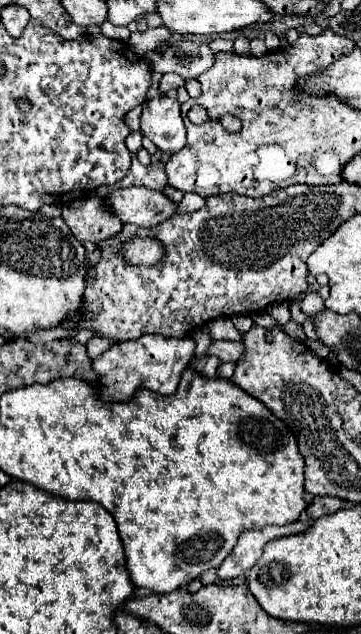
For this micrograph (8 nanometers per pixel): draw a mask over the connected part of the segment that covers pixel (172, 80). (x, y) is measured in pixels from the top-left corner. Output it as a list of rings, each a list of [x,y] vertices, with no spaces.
[[[165,74],[161,78],[161,92],[169,92],[171,88],[177,90],[183,84],[185,84],[185,80],[181,80],[181,76],[177,76],[177,74]]]

